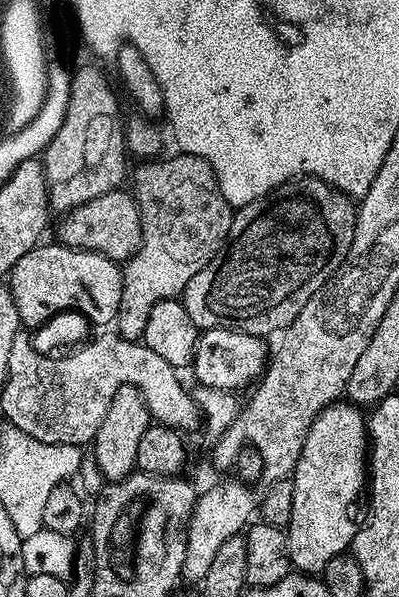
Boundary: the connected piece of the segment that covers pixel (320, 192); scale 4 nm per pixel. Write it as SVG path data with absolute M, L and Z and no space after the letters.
M299 176L285 182L282 186L277 186L271 194L252 200L252 204L241 207L235 213L234 223L230 229L230 234L226 237L226 244L222 247L222 252L217 254L204 268L200 268L200 272L196 272L196 276L192 276L192 280L188 280L188 284L182 290L180 295L182 307L186 309L188 316L192 316L192 324L196 324L199 331L211 330L219 326L225 330L239 330L259 336L274 333L277 335L290 326L292 320L296 320L296 316L300 316L300 308L304 308L304 304L308 304L308 300L312 300L312 296L316 296L316 292L321 286L334 275L336 268L340 268L340 264L348 256L348 248L352 248L354 225L357 219L358 207L355 199L351 198L349 194L340 192L324 180L313 176Z

